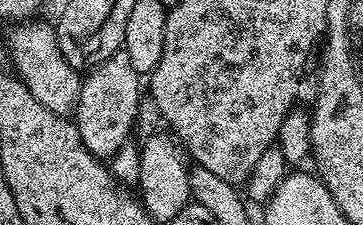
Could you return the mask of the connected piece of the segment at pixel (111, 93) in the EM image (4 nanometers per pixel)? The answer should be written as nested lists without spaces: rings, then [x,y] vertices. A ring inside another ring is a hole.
[[[124,51],[113,53],[104,63],[89,70],[82,77],[82,86],[78,104],[72,114],[80,131],[80,139],[93,157],[113,158],[122,145],[131,140],[130,132],[134,129],[134,120],[138,117],[138,100],[144,97],[144,81],[132,67]]]

